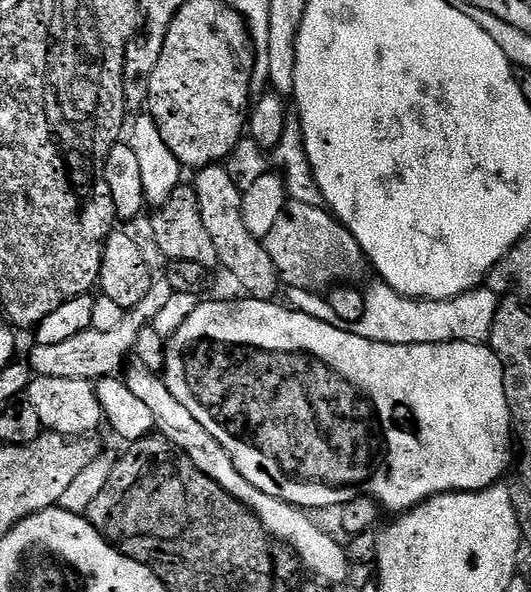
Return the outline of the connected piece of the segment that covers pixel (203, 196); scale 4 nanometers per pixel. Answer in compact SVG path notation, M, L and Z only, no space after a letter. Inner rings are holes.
M210 166L200 169L197 176L191 181L191 187L197 197L199 214L203 218L203 226L207 226L207 234L215 244L217 263L226 268L254 300L273 300L279 289L279 277L271 258L265 250L265 245L260 239L243 226L241 213L242 189L231 182L231 174L223 166Z

